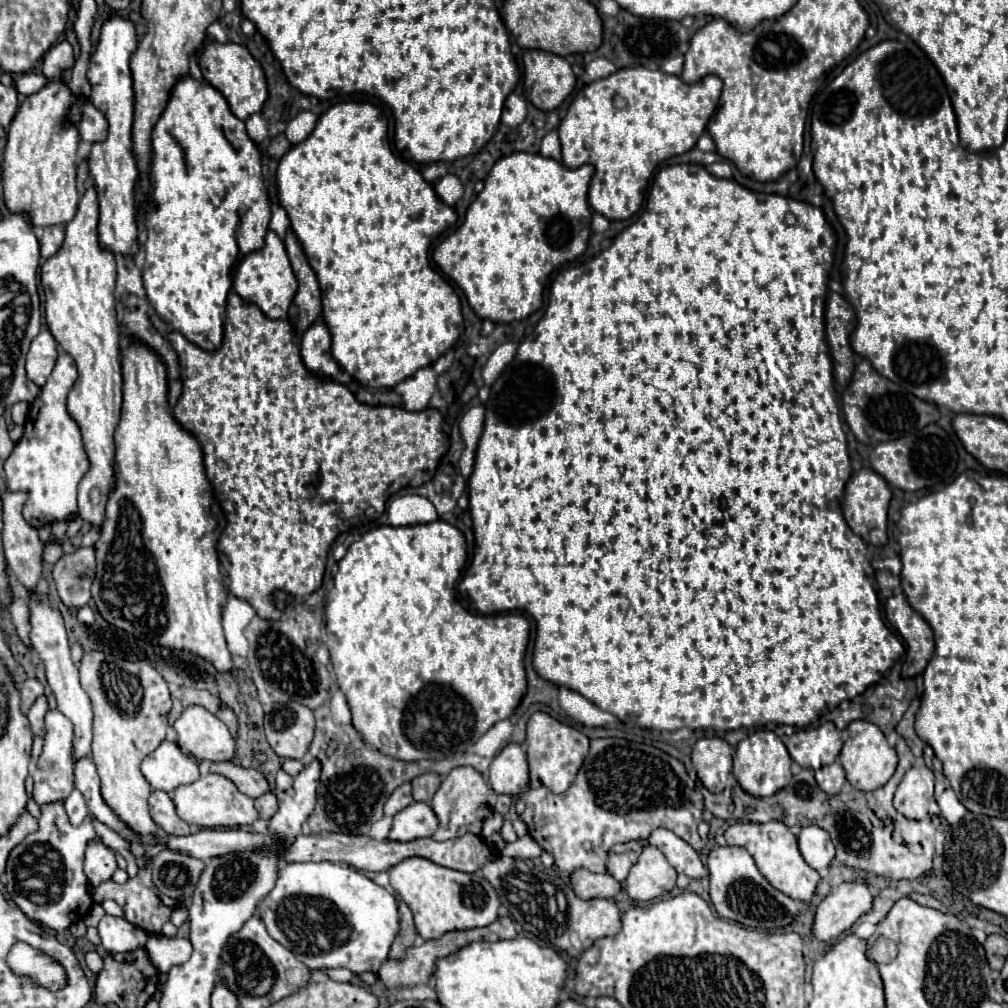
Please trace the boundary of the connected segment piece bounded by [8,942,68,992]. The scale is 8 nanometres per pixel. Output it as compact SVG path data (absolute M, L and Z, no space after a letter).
M18 942L10 950L8 966L14 974L28 976L36 986L48 988L52 992L62 990L68 980L64 974L64 966L58 960L50 956L38 956L38 950L24 942Z

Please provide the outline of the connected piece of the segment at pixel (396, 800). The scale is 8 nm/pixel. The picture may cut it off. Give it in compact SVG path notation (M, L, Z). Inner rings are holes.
M402 784L402 786L398 786L394 792L392 792L392 796L388 798L388 802L386 802L386 806L384 806L384 812L386 812L386 816L394 816L394 814L398 814L400 810L404 810L406 806L410 806L414 802L414 798L412 798L412 788L410 788L410 784Z

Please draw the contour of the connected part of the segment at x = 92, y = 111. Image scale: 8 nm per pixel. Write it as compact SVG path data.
M86 100L82 106L82 120L78 124L78 130L80 130L80 140L92 144L102 142L108 136L108 120L98 108L94 108L90 100Z

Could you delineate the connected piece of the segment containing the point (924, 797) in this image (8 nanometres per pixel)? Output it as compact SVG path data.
M910 768L896 794L894 794L894 808L910 820L924 820L928 816L928 804L934 796L934 774L930 768Z

